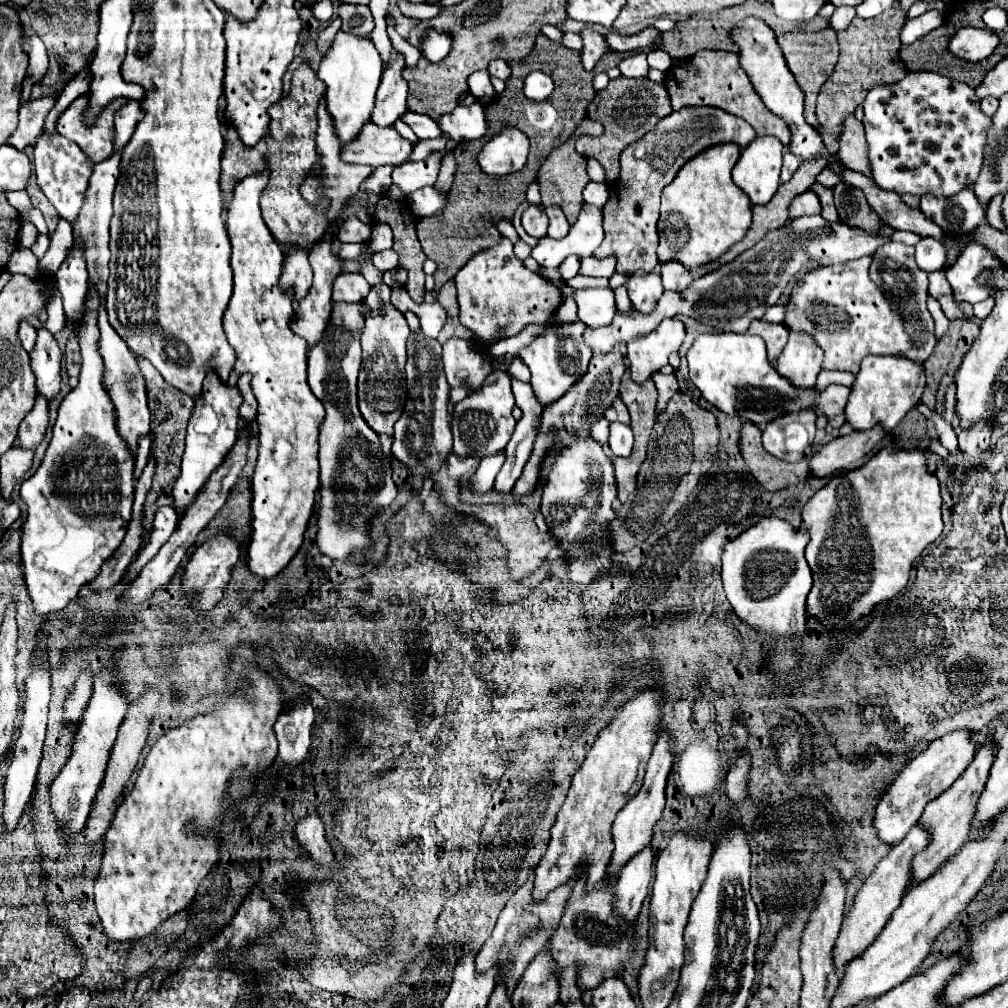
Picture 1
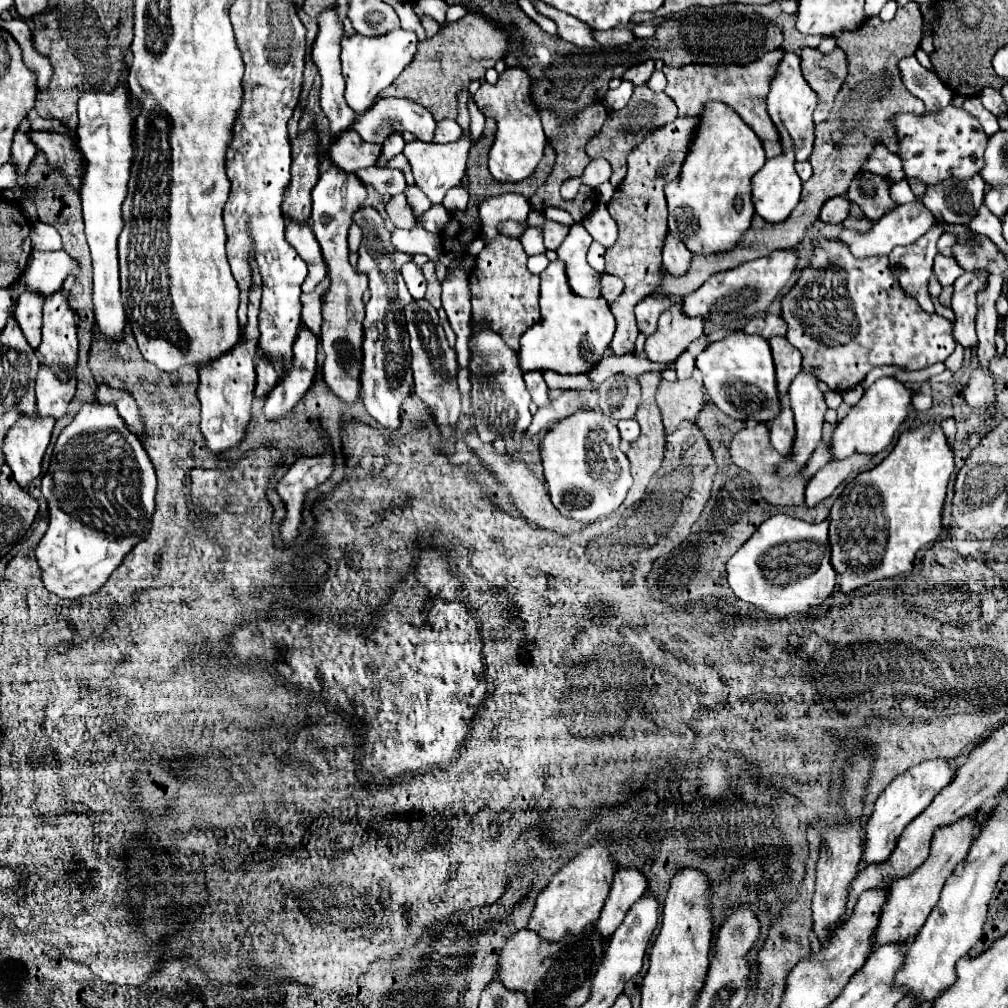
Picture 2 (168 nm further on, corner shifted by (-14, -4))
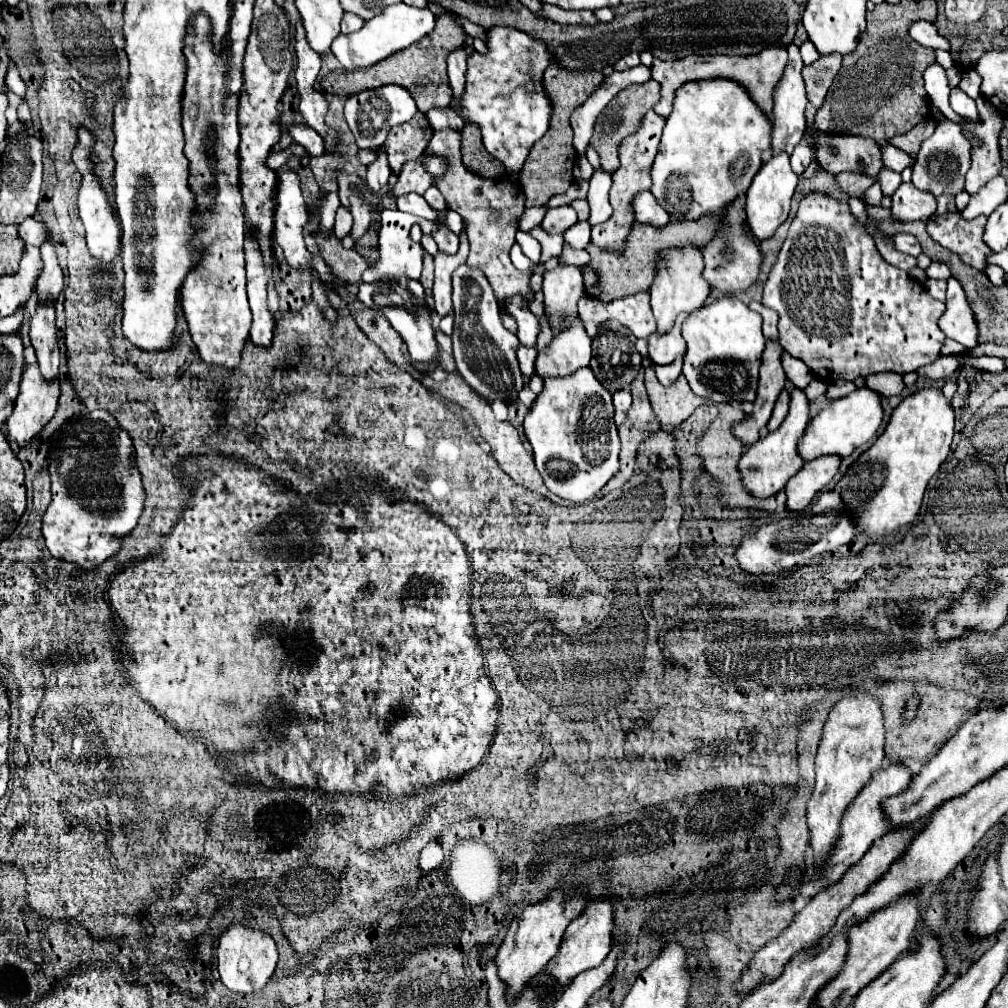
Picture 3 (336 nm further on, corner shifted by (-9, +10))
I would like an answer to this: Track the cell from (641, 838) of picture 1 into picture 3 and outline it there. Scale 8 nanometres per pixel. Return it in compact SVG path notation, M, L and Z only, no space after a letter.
M598 898L598 900L590 902L590 906L566 928L558 954L548 962L548 966L544 970L544 974L554 980L556 988L566 988L580 972L596 968L604 962L604 958L610 952L610 934L614 928L612 918L614 918L612 902L608 902L606 898Z

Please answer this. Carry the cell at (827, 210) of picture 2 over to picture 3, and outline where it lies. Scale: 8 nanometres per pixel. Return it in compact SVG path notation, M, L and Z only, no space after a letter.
M842 172L836 176L836 180L838 180L840 188L844 192L848 192L848 196L858 196L858 198L876 182L874 178L870 178L866 174L856 174L856 172Z

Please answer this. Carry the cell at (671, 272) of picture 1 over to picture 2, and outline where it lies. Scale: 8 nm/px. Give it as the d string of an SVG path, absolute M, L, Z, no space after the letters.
M671 234L667 236L667 244L663 248L663 264L673 278L685 278L691 268L691 252L687 252L681 240L675 240Z

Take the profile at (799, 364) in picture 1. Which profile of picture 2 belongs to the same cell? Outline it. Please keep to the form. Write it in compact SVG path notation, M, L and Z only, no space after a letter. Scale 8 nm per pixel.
M801 370L795 380L789 386L789 402L791 402L791 410L795 414L795 424L797 424L797 438L795 438L795 446L793 446L793 456L783 464L783 468L779 468L779 472L783 472L785 476L791 472L797 472L807 458L811 456L811 452L815 450L815 446L821 442L821 426L823 426L823 416L827 412L827 404L825 404L825 396L819 390L819 378L815 376L815 372L809 370Z

